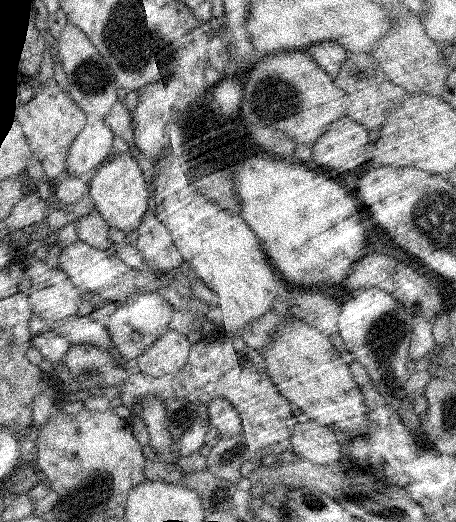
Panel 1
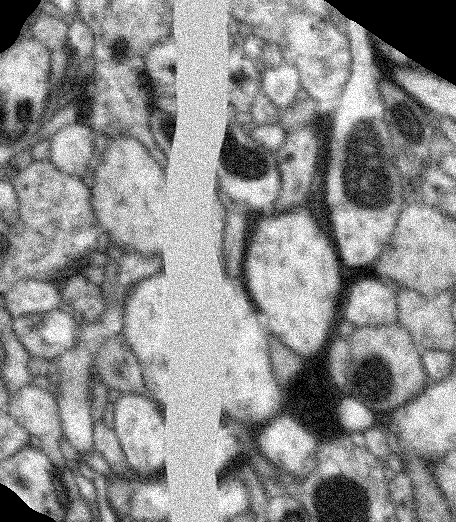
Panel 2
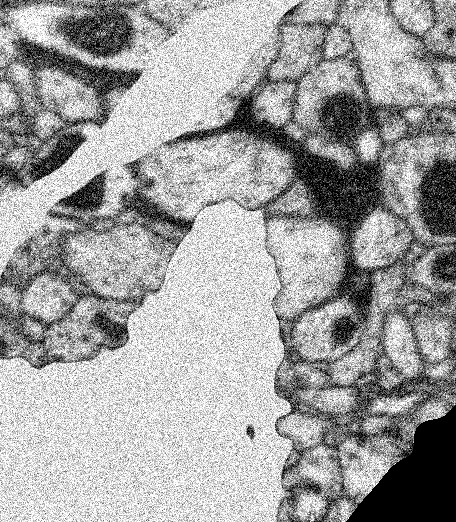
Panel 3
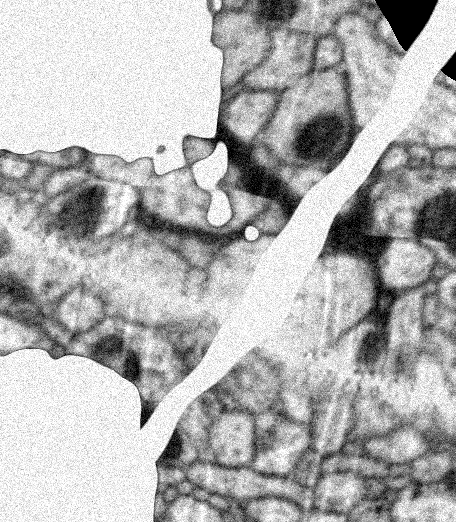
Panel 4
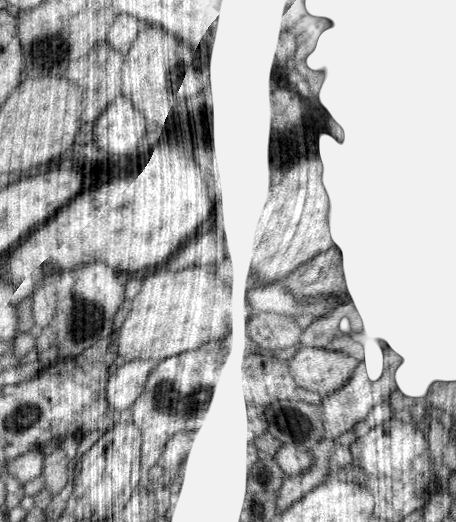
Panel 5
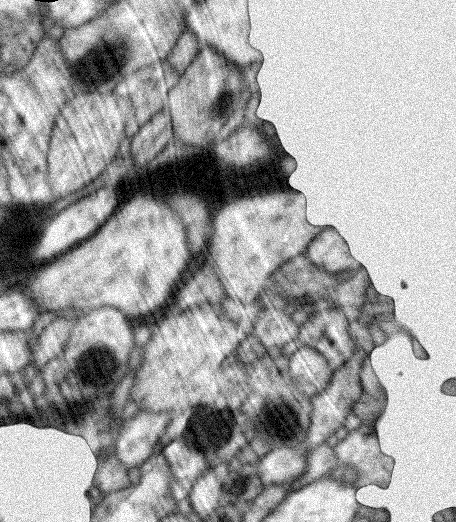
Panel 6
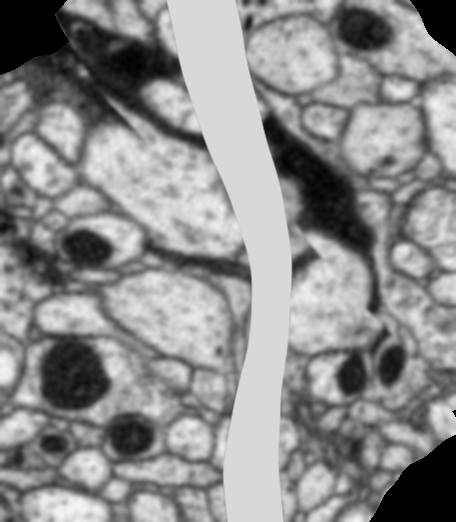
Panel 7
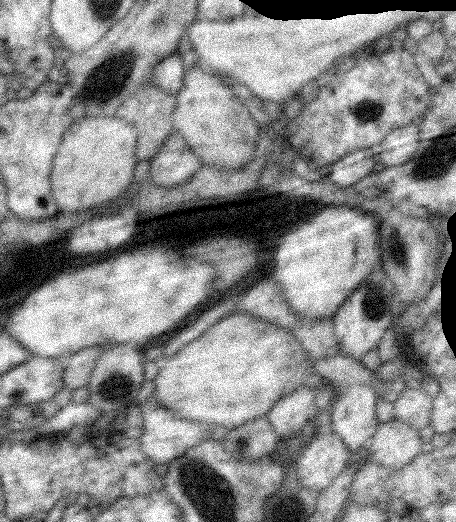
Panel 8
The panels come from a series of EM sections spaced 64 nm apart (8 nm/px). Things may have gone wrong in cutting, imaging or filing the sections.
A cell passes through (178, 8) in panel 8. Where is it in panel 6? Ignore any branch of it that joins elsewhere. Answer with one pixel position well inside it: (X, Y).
(138, 32)

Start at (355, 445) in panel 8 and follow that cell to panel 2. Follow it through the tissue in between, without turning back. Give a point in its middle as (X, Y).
(46, 334)

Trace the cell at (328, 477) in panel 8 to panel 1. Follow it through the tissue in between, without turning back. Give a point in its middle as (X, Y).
(170, 351)

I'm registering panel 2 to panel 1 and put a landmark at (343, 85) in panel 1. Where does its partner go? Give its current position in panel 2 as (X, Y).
(420, 335)

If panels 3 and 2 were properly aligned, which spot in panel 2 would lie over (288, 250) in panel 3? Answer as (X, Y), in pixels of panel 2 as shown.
(250, 367)

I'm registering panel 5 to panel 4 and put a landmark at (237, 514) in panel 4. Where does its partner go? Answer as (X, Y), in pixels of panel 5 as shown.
(402, 403)

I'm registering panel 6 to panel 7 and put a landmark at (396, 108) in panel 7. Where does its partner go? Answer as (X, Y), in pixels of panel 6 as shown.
(196, 62)

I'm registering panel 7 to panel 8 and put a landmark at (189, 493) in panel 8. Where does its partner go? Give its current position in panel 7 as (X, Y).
(49, 367)

